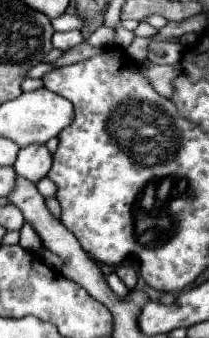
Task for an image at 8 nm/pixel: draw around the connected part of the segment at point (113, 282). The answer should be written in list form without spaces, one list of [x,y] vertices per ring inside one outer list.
[[[113,272],[113,274],[109,274],[105,280],[107,280],[109,288],[111,288],[117,296],[121,296],[121,298],[123,298],[123,296],[127,296],[127,294],[129,294],[129,288],[125,288],[125,284],[121,282],[121,278],[117,278],[117,274],[115,274],[115,272]]]

